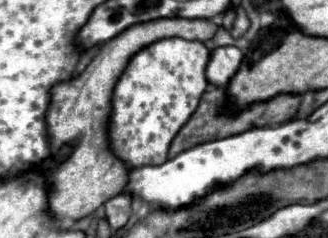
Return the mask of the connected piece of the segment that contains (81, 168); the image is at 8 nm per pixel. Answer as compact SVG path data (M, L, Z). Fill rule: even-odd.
M177 17L133 25L125 29L125 33L119 33L117 37L109 39L81 75L53 87L53 103L47 111L51 157L45 159L39 169L51 183L49 211L55 219L81 219L99 209L111 197L119 195L121 189L125 189L125 177L129 177L129 167L125 165L125 161L117 161L117 157L113 157L113 149L109 149L109 119L115 83L125 71L129 59L145 45L155 43L161 37L207 41L215 35L215 31L217 25L209 19Z

